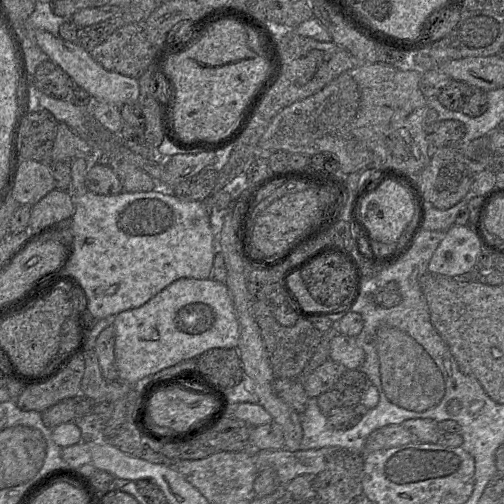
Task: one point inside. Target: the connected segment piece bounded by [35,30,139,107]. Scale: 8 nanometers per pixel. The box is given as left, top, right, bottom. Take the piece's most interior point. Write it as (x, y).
(104, 86)

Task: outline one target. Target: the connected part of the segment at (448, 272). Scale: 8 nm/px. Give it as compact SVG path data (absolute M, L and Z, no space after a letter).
M453 225L434 251L428 272L444 276L458 276L476 268L483 248L470 225Z

